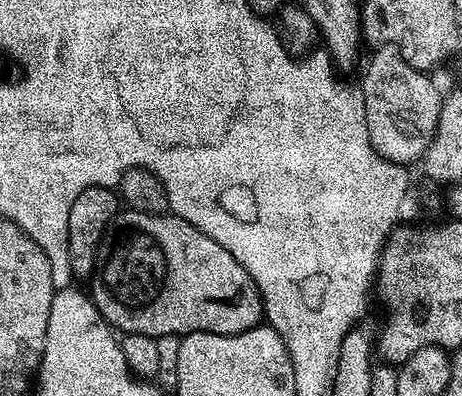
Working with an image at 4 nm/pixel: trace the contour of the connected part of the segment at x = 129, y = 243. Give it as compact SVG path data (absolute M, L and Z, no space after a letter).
M123 210L107 225L111 253L101 250L95 255L96 270L89 277L89 295L103 319L120 333L136 332L146 336L174 336L189 332L208 332L232 336L261 324L259 291L241 266L213 238L201 234L189 222L174 214L156 214Z

